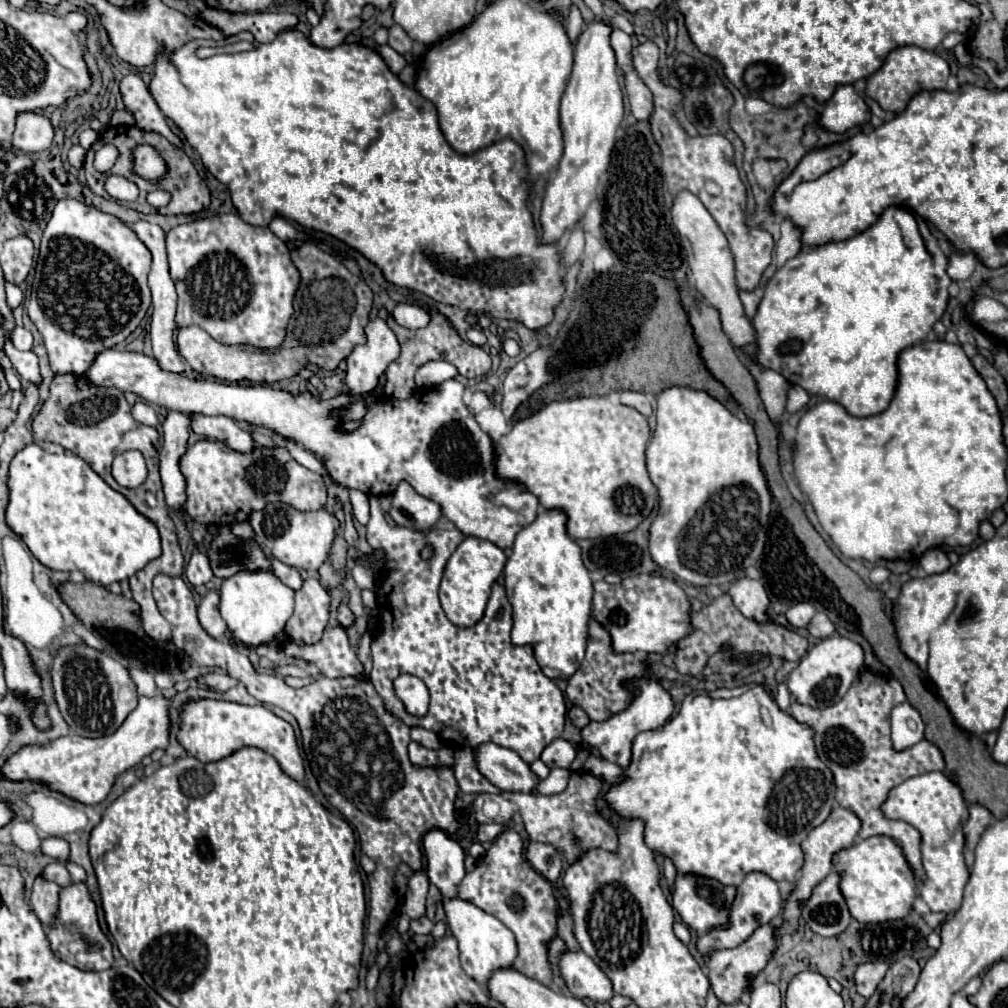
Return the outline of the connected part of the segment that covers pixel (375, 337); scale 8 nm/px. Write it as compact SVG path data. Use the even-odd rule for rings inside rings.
M382 318L370 320L364 332L366 342L362 346L354 346L346 358L346 386L350 394L358 396L368 396L376 388L386 366L400 354L398 340Z

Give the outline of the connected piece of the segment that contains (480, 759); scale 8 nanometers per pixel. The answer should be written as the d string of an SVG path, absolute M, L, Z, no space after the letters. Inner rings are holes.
M484 744L474 756L478 770L504 792L532 792L540 784L540 778L510 748Z

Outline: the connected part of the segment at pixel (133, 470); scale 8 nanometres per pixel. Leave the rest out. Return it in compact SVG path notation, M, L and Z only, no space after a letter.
M126 450L118 454L112 464L112 476L120 486L126 486L126 488L138 488L140 484L144 484L146 464L144 464L142 452Z

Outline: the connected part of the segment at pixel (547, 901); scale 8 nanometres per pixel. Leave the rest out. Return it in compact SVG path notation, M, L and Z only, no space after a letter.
M514 830L502 832L490 844L486 854L478 858L476 868L464 876L458 888L458 896L490 912L506 928L510 928L518 944L518 956L514 960L514 968L524 976L534 978L548 986L552 980L552 972L546 960L546 946L556 932L558 902L554 898L554 890L548 884L548 880L544 880L526 864L522 852L524 852L524 840L520 838L520 834Z

